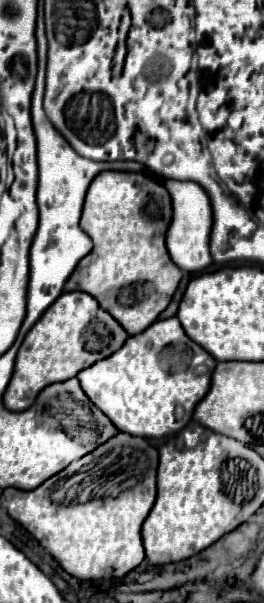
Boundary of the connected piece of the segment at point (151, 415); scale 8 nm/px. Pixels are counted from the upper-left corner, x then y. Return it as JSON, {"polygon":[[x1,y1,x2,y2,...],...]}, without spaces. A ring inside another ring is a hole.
{"polygon":[[177,317,164,319,164,321,154,321,142,333,128,337,126,343,116,353,112,353,106,359,100,359,92,367,80,371,78,373,78,381,80,381,82,389,84,389,84,393,94,401,94,405,100,411,104,411,110,417,110,421,118,427,118,431,124,431,124,433,130,433,130,435,138,435,138,437,148,437,148,439,158,439,158,437,166,437,170,433,178,433,178,431,182,431,188,425,188,421,192,419,194,407,208,393,210,379,212,379,212,373,214,373,216,363,218,363,198,343,188,339,190,341,190,367,180,367,178,365,178,371,162,369,162,363,160,363,162,349,166,345,174,343,174,341,182,343,182,339,188,339,188,337,186,337,186,333,184,333,184,329,182,329]]}

